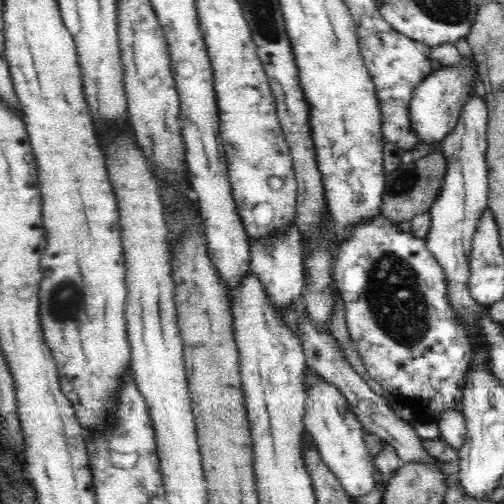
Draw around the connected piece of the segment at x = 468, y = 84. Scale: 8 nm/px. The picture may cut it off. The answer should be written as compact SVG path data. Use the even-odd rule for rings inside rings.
M461 58L460 64L456 66L441 66L433 70L415 87L409 104L409 121L419 144L439 144L454 130L463 103L473 89L473 80L478 76L477 70L472 58Z

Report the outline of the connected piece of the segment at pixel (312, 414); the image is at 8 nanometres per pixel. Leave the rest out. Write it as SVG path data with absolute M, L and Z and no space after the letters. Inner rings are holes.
M318 378L308 390L305 390L305 430L311 434L318 455L324 464L338 477L338 483L346 489L351 498L370 494L376 483L373 474L376 471L372 457L368 454L362 435L365 434L357 416L349 409L348 402L336 386Z

